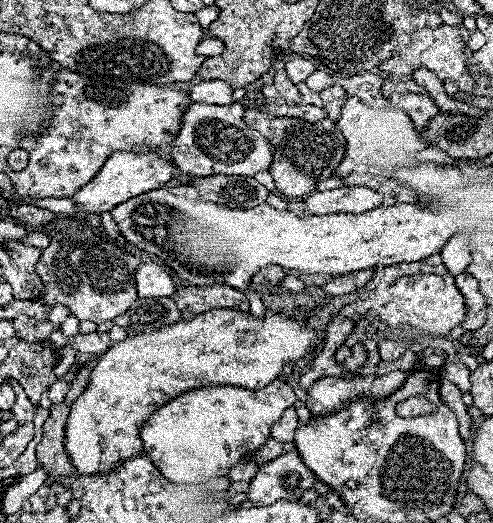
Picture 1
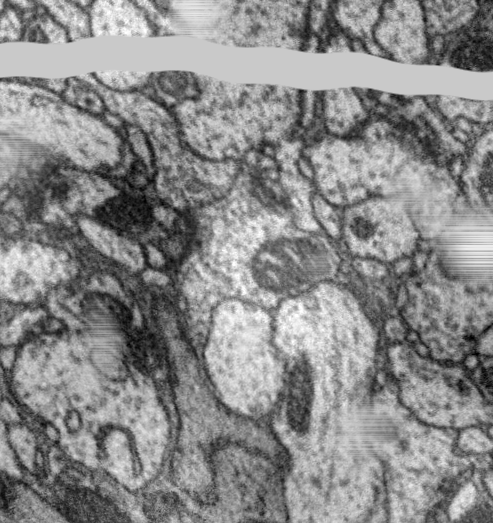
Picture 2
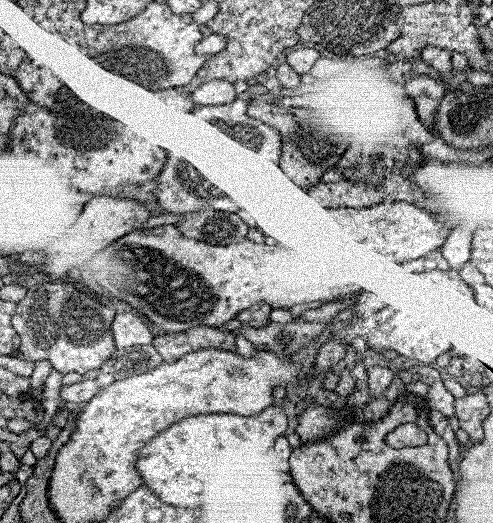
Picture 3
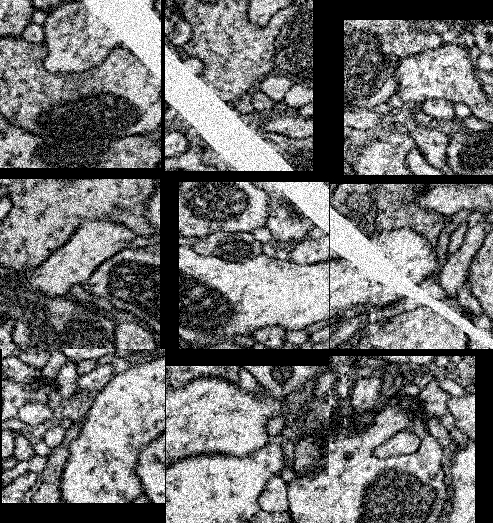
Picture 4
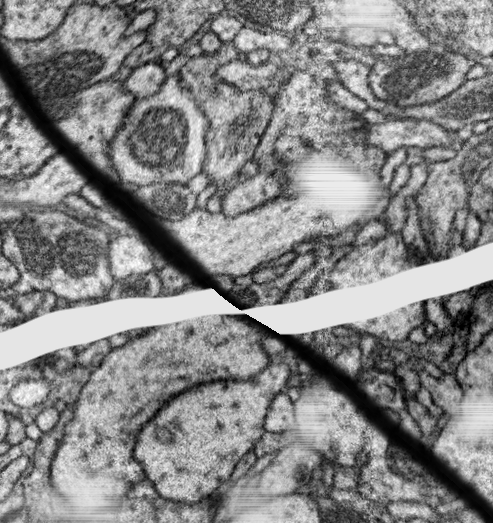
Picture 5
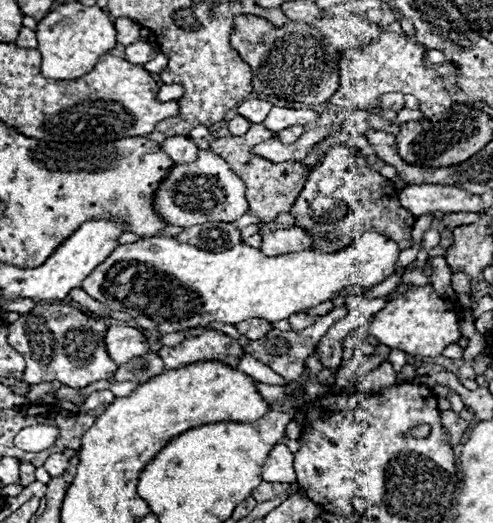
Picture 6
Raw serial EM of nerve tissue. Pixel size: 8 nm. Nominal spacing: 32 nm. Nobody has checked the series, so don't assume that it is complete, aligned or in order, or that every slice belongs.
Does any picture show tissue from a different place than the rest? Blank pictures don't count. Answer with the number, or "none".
2

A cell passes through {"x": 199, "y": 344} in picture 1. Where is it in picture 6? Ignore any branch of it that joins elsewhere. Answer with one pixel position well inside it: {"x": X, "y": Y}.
{"x": 102, "y": 506}

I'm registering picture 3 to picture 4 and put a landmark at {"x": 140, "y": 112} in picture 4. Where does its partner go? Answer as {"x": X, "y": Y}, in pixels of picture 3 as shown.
{"x": 175, "y": 65}

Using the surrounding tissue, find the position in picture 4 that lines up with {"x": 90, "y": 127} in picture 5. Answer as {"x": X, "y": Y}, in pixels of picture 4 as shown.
{"x": 128, "y": 188}

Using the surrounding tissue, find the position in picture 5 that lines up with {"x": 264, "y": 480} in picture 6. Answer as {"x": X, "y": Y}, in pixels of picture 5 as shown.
{"x": 263, "y": 432}

